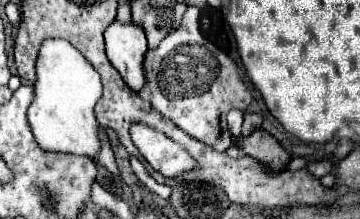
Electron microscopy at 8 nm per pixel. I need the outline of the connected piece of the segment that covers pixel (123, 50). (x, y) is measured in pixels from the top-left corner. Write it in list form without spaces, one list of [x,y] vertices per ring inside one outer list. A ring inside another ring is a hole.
[[[114,21],[106,27],[104,37],[106,37],[106,55],[110,63],[120,71],[130,89],[140,93],[140,89],[146,83],[142,61],[144,53],[148,51],[142,27],[132,21],[130,23]]]

